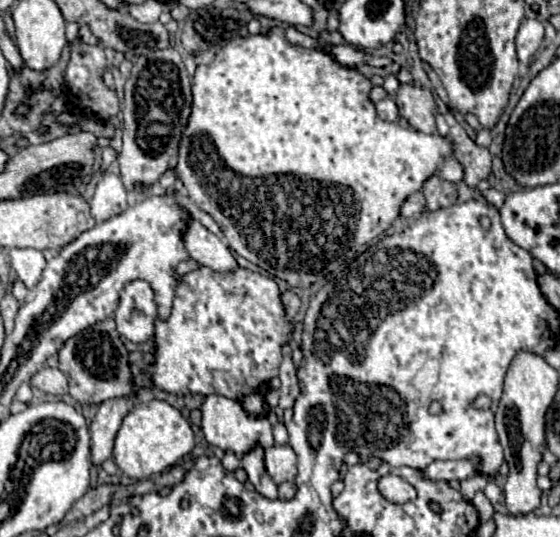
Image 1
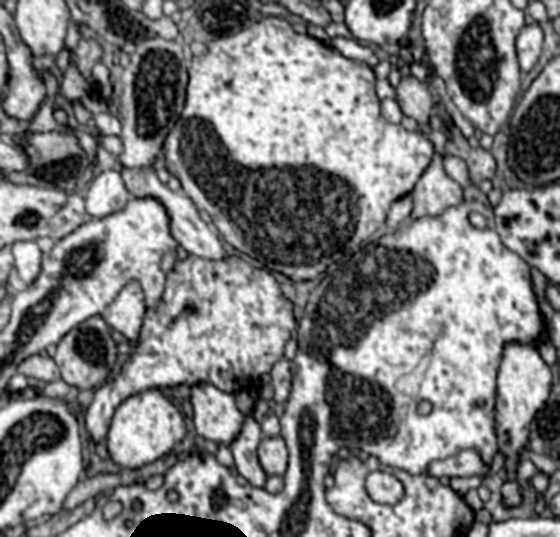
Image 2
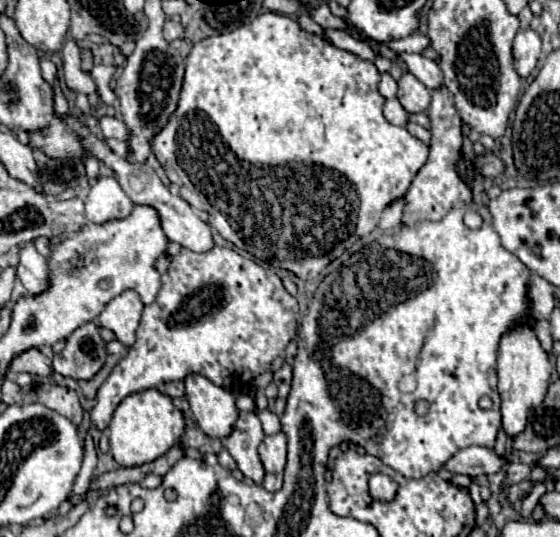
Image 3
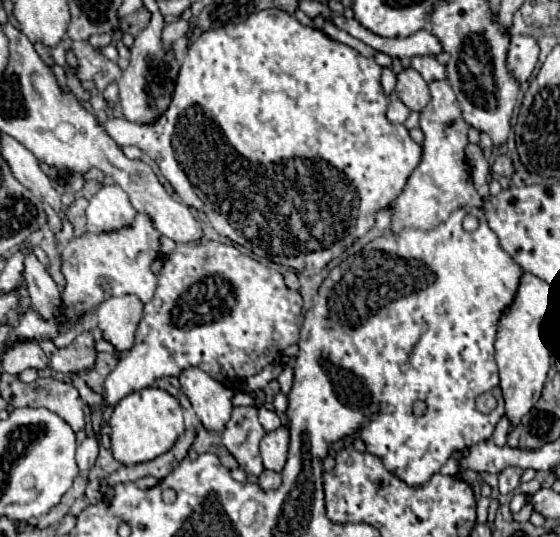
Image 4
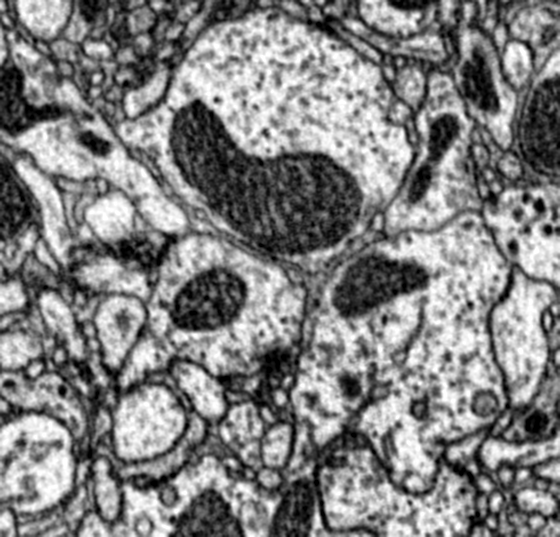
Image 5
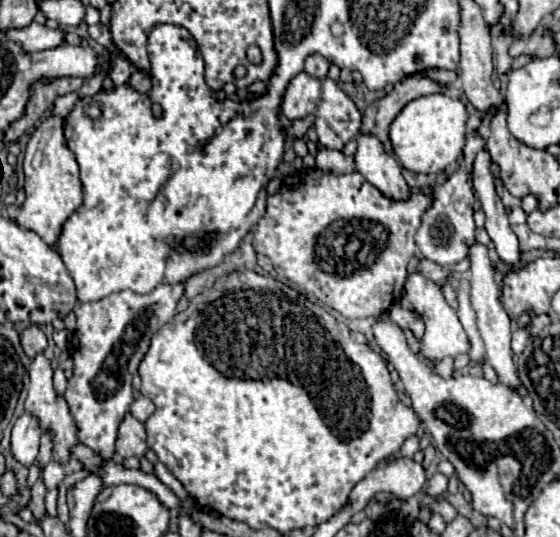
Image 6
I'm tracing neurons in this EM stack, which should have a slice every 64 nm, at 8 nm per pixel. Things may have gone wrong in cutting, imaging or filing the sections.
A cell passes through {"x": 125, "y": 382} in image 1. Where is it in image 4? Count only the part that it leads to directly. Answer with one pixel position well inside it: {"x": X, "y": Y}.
{"x": 80, "y": 357}

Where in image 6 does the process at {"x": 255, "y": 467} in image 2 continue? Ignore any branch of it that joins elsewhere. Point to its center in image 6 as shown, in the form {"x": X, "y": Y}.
{"x": 338, "y": 121}

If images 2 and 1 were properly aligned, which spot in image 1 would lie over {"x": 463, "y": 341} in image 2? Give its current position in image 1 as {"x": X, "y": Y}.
{"x": 468, "y": 340}

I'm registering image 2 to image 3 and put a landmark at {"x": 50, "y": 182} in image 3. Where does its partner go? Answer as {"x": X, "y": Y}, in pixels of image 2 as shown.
{"x": 50, "y": 182}

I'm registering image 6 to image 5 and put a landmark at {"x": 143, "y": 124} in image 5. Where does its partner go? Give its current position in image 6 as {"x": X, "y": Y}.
{"x": 399, "y": 428}

